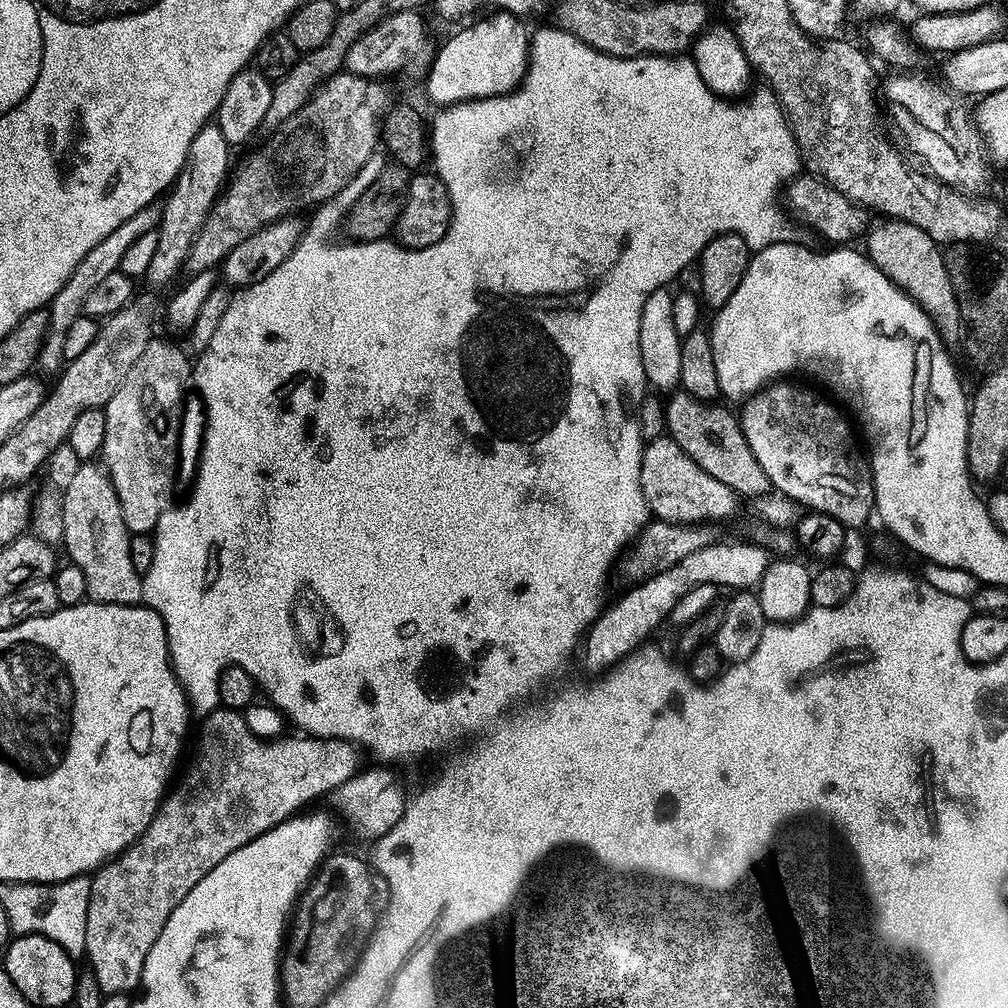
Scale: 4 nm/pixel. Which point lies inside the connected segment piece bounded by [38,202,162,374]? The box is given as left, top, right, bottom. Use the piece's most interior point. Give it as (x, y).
(68, 305)

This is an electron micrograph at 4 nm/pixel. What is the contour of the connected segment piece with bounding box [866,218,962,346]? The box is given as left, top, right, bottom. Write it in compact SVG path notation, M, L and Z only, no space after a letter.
M884 218L881 221L876 229L873 227L867 233L866 255L868 259L875 264L878 270L882 270L882 274L886 274L886 278L890 278L890 282L897 284L929 316L945 345L959 345L962 340L962 325L958 302L944 265L942 248L940 252L939 246L932 241L933 233L923 232L918 226L905 220Z

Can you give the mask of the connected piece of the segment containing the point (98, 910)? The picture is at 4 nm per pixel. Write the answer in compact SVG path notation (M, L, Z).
M216 706L216 709L200 724L200 733L196 736L196 749L192 752L192 761L188 764L188 773L177 782L176 789L174 789L174 784L171 791L161 800L160 807L156 809L156 816L150 822L150 826L146 826L142 835L123 854L96 869L91 877L90 906L86 910L84 956L86 957L87 967L92 969L94 978L97 979L98 986L104 994L114 992L128 994L131 993L132 987L135 989L139 985L142 970L146 966L146 954L150 954L150 946L154 946L154 942L158 942L158 934L162 934L162 926L166 926L166 918L170 918L170 914L174 914L174 906L178 906L178 902L182 902L182 898L186 898L186 894L190 894L190 890L194 890L194 886L198 886L198 882L202 882L202 878L206 878L206 874L210 874L210 870L214 870L214 866L218 866L218 862L222 862L227 855L234 853L234 850L238 850L239 847L246 846L251 840L266 834L272 828L276 828L284 820L288 820L301 810L307 809L309 807L307 804L311 800L316 800L319 796L327 797L335 788L342 786L342 782L346 782L351 776L356 775L361 767L360 756L356 753L359 752L357 745L350 740L322 740L307 734L288 735L284 734L279 738L262 740L253 734L250 726L246 726L243 715L237 709Z

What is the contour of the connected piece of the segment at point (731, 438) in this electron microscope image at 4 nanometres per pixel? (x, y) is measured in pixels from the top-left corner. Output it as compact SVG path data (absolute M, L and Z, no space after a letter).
M683 390L673 391L669 396L672 397L667 397L664 405L667 435L678 442L678 446L682 446L682 450L686 450L686 454L694 458L694 462L698 462L698 466L702 466L710 478L718 478L718 482L730 486L730 490L734 490L740 498L769 495L766 470L758 466L754 450L750 450L744 431L740 429L740 421L733 413L731 416L720 402L699 400Z

